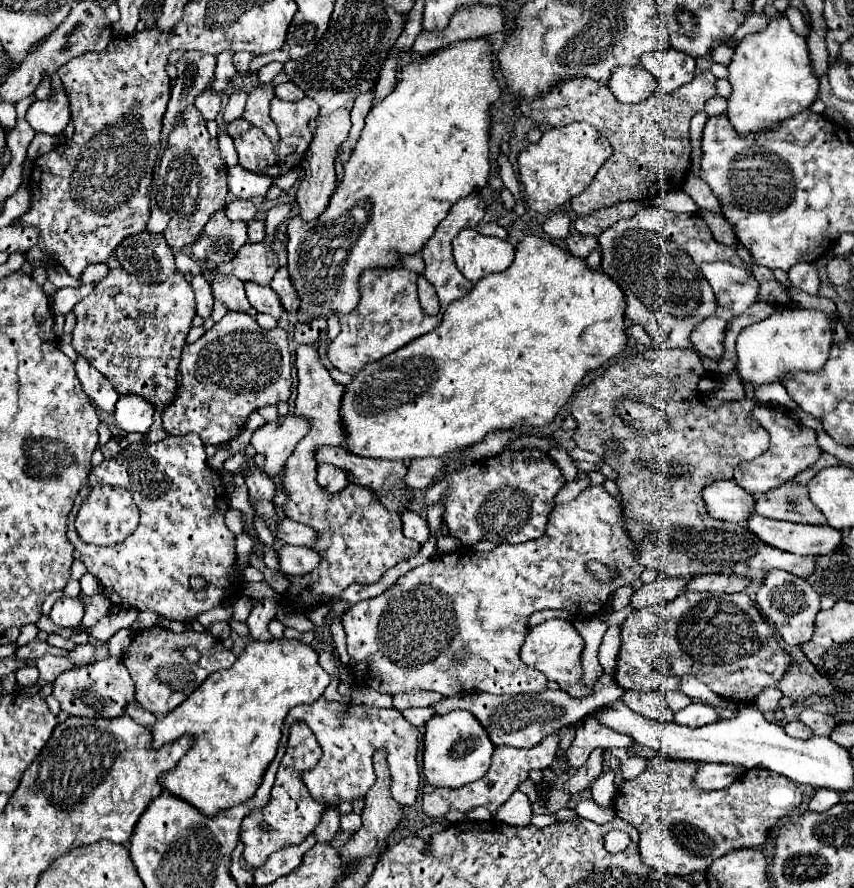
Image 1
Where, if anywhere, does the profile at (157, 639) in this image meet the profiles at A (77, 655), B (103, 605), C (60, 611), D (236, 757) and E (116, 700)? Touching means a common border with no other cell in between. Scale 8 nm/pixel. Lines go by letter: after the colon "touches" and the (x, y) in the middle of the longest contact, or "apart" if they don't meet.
A: apart
B: apart
C: apart
D: touches (198, 686)
E: touches (130, 677)

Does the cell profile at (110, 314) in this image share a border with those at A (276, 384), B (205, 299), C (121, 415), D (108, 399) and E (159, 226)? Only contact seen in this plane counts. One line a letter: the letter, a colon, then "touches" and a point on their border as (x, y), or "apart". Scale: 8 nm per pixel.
A: touches (180, 356)
B: touches (194, 297)
C: touches (141, 397)
D: touches (100, 373)
E: apart

